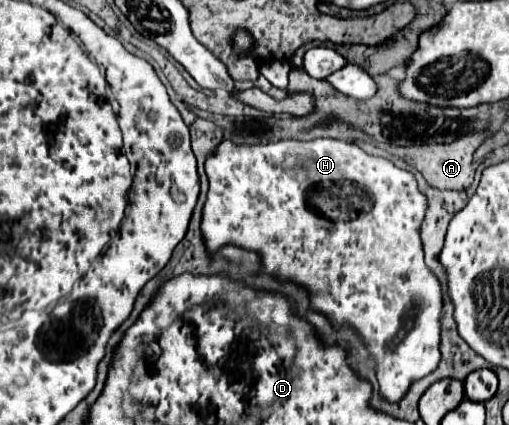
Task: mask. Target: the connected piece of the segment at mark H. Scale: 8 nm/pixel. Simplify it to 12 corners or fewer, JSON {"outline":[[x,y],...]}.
{"outline":[[340,139],[206,159],[206,251],[350,325],[398,403],[444,301],[410,171]]}

